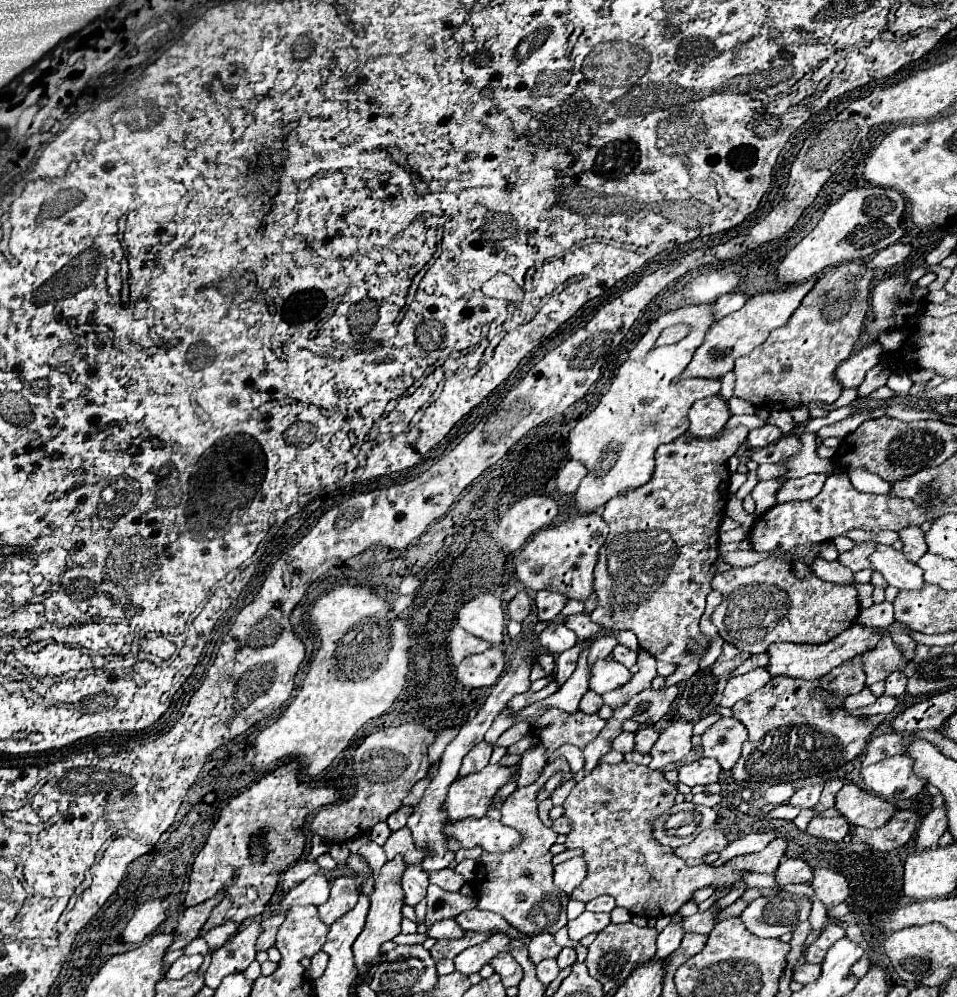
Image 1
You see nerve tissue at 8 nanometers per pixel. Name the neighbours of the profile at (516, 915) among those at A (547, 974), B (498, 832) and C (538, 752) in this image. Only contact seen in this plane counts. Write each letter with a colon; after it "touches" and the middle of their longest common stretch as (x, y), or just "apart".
A: apart
B: touches (514, 846)
C: touches (532, 782)

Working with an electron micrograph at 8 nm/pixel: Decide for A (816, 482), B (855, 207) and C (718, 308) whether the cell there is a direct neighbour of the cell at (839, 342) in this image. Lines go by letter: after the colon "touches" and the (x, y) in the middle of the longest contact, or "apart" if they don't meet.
A: apart
B: touches (834, 266)
C: apart

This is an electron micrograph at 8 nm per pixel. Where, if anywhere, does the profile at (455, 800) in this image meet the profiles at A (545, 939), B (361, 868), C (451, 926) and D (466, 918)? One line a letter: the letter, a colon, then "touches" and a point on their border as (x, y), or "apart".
A: apart
B: apart
C: apart
D: apart

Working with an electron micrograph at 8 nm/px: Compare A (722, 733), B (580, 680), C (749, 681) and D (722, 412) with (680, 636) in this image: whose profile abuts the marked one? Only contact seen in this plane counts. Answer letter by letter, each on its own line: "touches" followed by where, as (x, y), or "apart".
A: apart
B: apart
C: apart
D: touches (703, 437)

